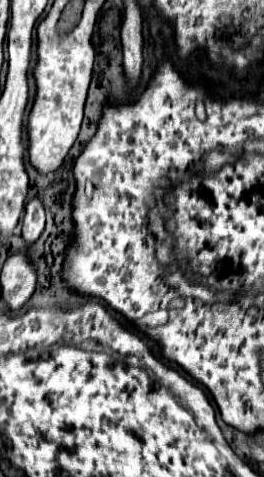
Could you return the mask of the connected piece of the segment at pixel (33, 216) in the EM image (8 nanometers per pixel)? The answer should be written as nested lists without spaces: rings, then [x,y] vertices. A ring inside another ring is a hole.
[[[32,198],[26,206],[26,214],[22,220],[22,238],[28,246],[32,246],[44,230],[44,208],[38,198]]]

